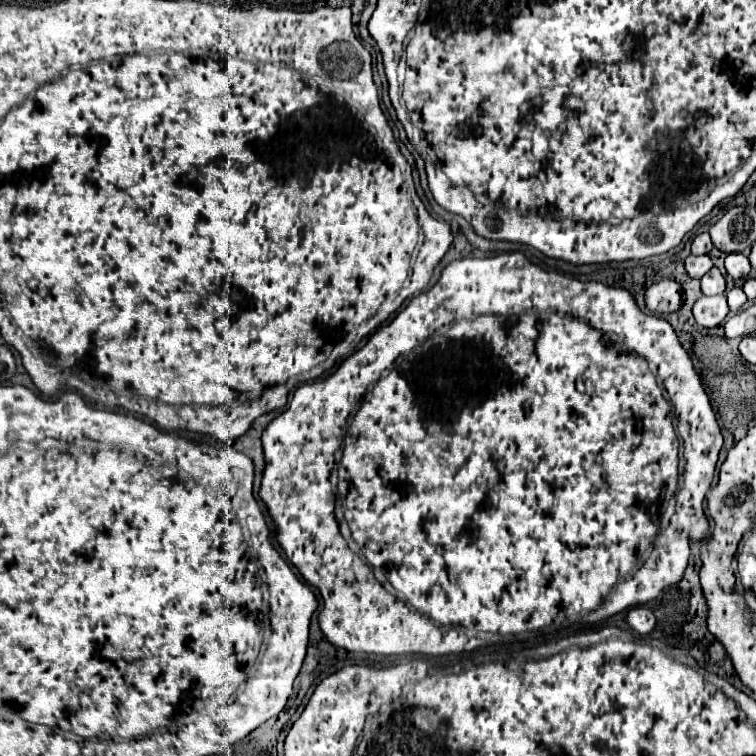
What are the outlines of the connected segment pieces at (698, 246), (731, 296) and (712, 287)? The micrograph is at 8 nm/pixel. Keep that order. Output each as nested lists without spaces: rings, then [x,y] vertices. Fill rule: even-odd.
[[[708,232],[698,234],[698,236],[692,240],[692,254],[708,254],[710,250],[712,250],[712,240],[710,240]]]
[[[734,288],[726,296],[728,296],[728,306],[732,312],[738,312],[746,304],[746,294],[742,292],[742,288]]]
[[[716,266],[708,270],[708,274],[700,280],[700,284],[702,284],[702,292],[706,296],[724,294],[724,290],[726,290],[726,280],[724,280],[724,276],[720,274],[720,270]]]

